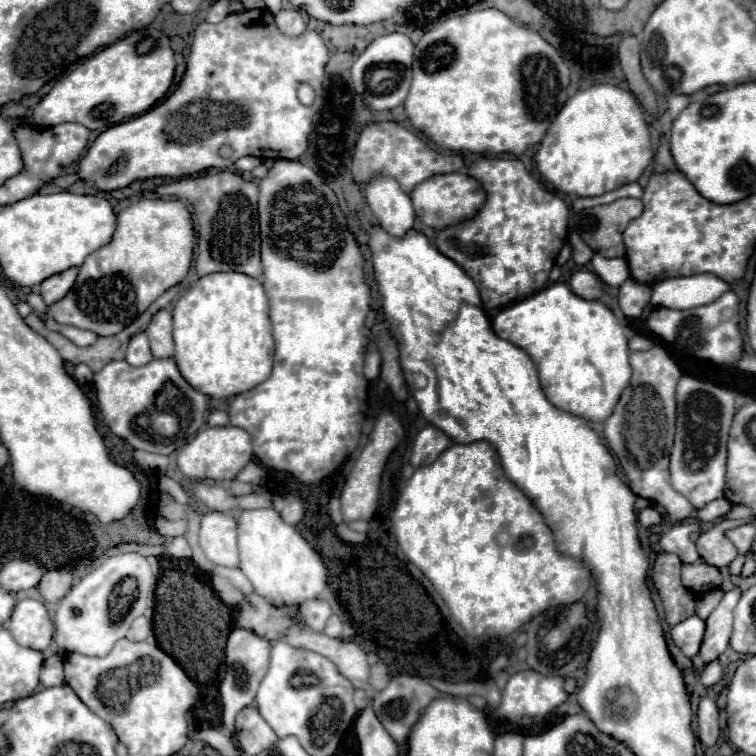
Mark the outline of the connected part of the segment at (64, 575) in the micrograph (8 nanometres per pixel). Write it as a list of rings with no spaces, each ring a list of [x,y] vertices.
[[[67,568],[65,570],[51,570],[41,578],[39,592],[45,602],[55,604],[65,598],[65,594],[71,590],[71,586],[73,586],[73,576]]]

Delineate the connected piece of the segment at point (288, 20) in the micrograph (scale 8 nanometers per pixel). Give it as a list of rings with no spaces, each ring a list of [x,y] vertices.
[[[281,10],[279,14],[275,14],[275,24],[285,36],[301,36],[307,30],[299,10]]]

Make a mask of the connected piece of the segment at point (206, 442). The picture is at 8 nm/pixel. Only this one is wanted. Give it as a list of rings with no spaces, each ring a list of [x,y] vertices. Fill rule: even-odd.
[[[221,426],[221,428],[199,430],[199,434],[179,450],[177,466],[191,480],[221,482],[221,480],[233,480],[251,460],[253,460],[251,436],[243,428]]]

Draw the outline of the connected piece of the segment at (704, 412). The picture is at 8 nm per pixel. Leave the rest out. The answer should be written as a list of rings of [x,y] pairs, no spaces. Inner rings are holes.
[[[683,376],[677,384],[677,434],[671,452],[671,486],[693,506],[705,506],[723,496],[727,436],[735,414],[735,400],[729,388]]]

